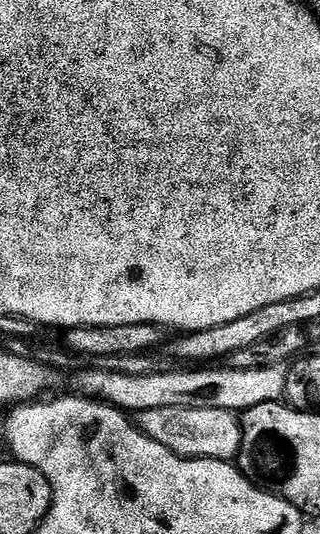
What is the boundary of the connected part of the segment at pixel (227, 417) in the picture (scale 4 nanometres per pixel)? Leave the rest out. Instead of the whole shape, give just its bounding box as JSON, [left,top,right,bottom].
[132,408,242,462]

